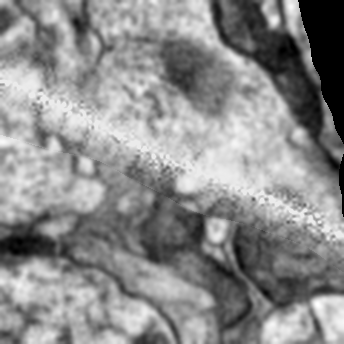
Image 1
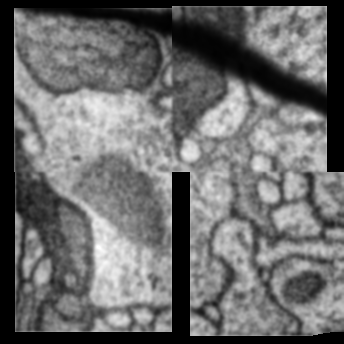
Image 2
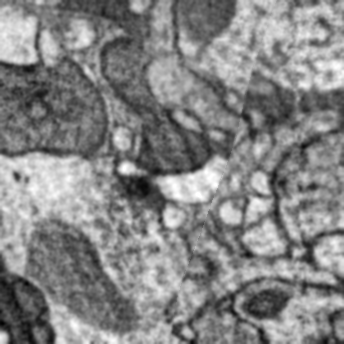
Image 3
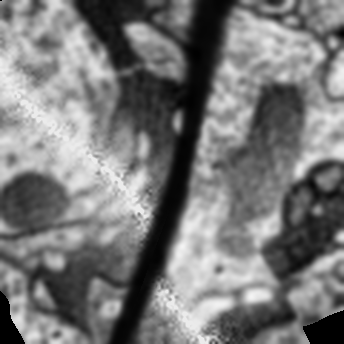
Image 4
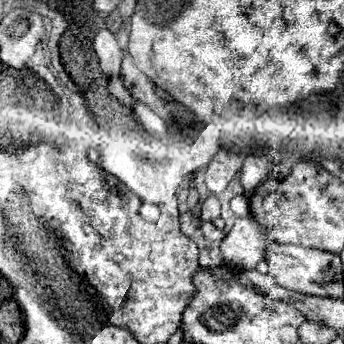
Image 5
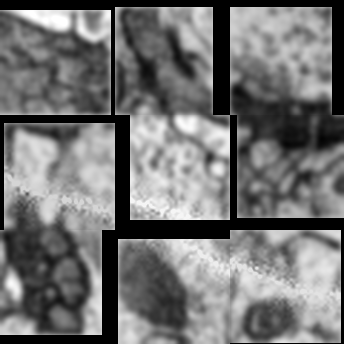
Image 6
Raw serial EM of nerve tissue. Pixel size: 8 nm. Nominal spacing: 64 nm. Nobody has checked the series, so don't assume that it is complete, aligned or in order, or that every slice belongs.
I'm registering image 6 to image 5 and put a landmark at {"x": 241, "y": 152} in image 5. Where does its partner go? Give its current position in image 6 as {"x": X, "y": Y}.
{"x": 280, "y": 140}

